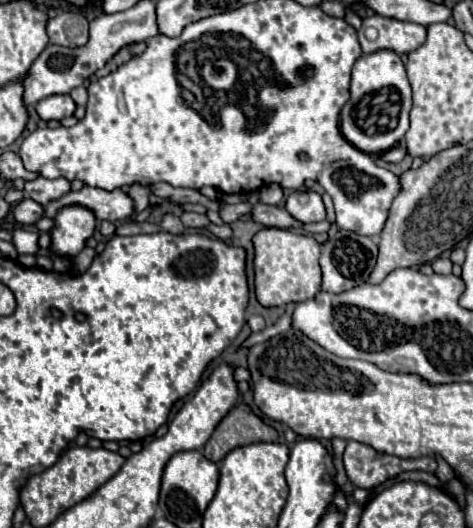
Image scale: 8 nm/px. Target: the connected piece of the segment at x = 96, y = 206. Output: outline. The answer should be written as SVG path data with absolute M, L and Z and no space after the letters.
M82 187L80 191L70 191L68 195L50 201L44 207L44 215L46 217L54 217L62 207L70 207L70 205L80 205L90 209L98 221L108 219L108 221L124 221L132 215L132 199L122 193L120 189L114 189L114 193L106 193L104 189L90 189L90 187Z

